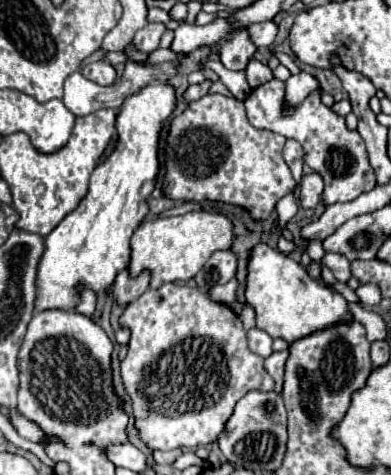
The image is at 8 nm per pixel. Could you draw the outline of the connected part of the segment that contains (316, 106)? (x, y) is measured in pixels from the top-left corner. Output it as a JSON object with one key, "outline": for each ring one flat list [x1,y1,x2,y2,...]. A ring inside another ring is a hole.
{"outline":[[272,79,256,89,244,99,248,121,256,129,268,129,284,137,296,139,304,147,304,161,324,179,324,203,332,205,336,201,354,201,358,195,374,189,374,169,368,163,366,147,358,131,350,131,344,117,336,115,330,107,322,105,320,91,308,95,296,107,284,107,282,81]]}

